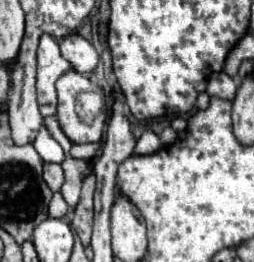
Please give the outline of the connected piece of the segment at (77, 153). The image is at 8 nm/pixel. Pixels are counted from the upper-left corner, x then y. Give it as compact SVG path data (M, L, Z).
M74 143L72 149L70 149L70 155L76 157L76 159L86 159L86 161L90 161L100 147L102 147L102 143L84 143L84 145L76 145L76 143Z

